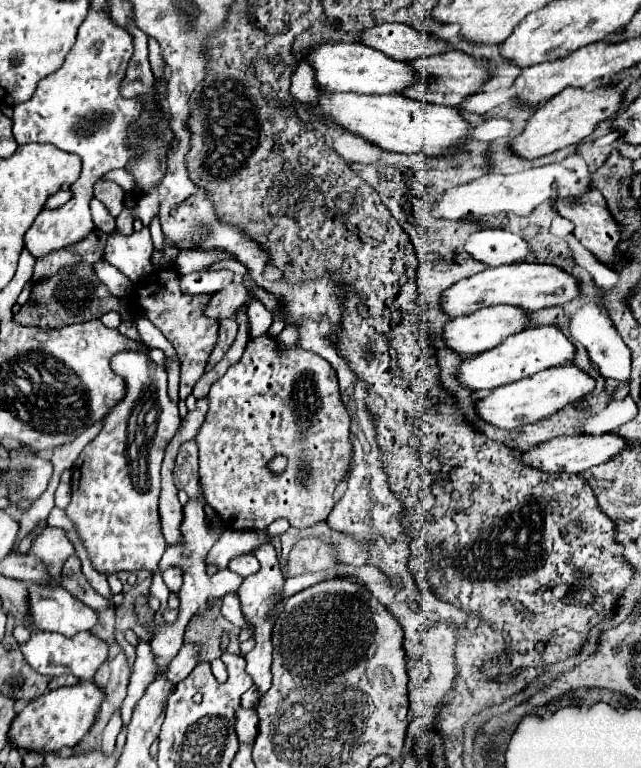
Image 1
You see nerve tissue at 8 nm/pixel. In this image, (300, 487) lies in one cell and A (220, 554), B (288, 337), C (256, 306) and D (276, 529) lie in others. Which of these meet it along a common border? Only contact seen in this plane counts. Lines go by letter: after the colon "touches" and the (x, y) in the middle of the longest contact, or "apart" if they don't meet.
A: touches (245, 529)
B: touches (283, 347)
C: touches (258, 335)
D: touches (279, 518)

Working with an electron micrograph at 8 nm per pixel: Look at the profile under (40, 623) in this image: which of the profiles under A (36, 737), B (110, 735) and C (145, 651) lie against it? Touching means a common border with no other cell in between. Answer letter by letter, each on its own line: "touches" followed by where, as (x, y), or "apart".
A: apart
B: apart
C: apart

